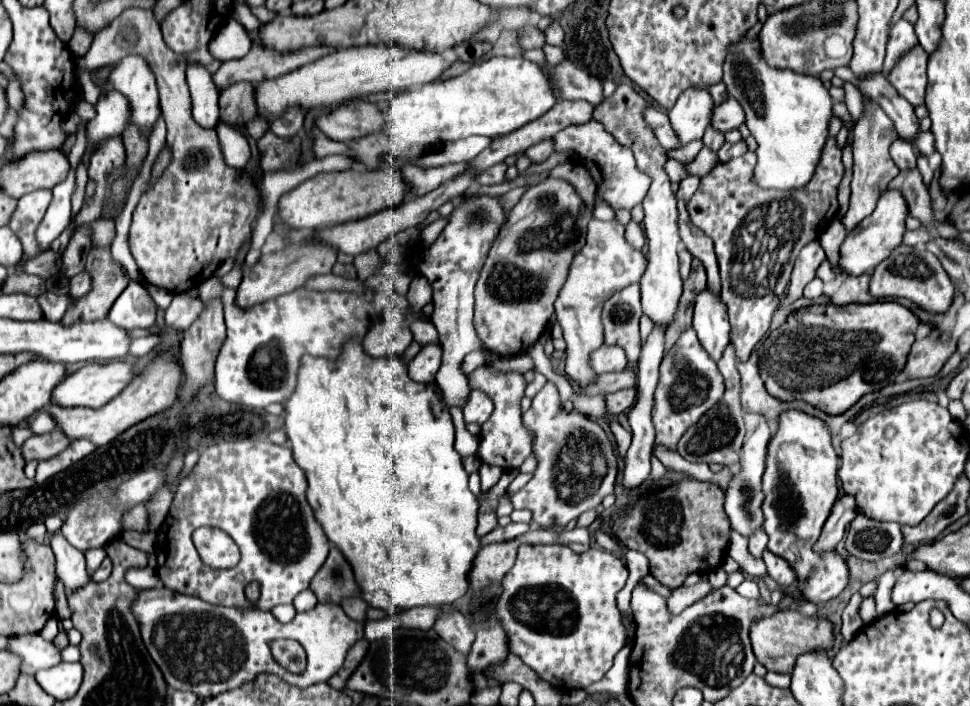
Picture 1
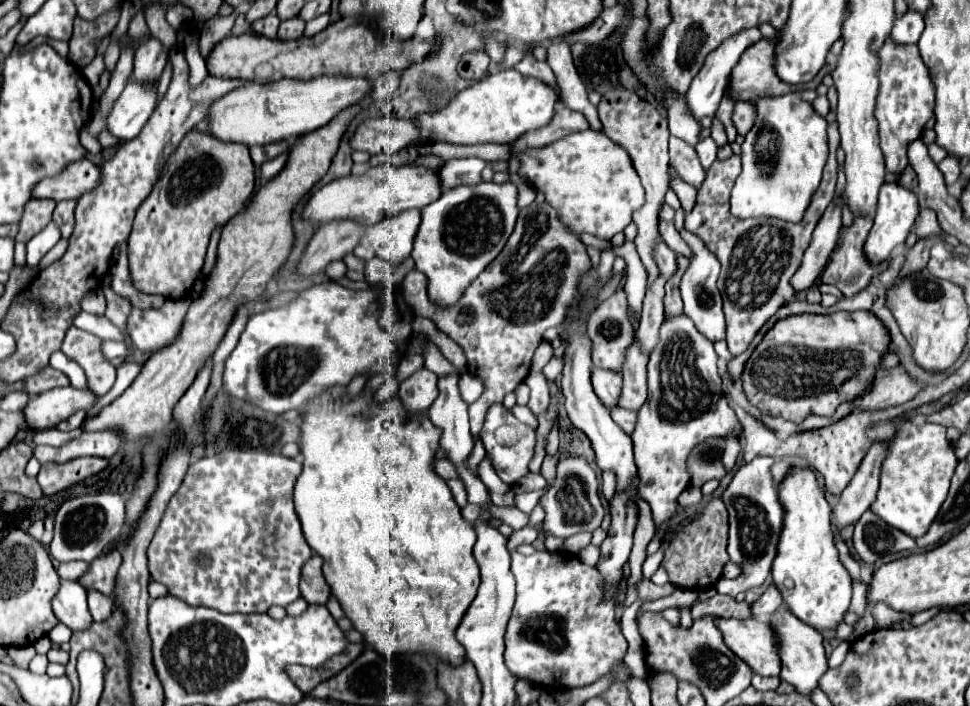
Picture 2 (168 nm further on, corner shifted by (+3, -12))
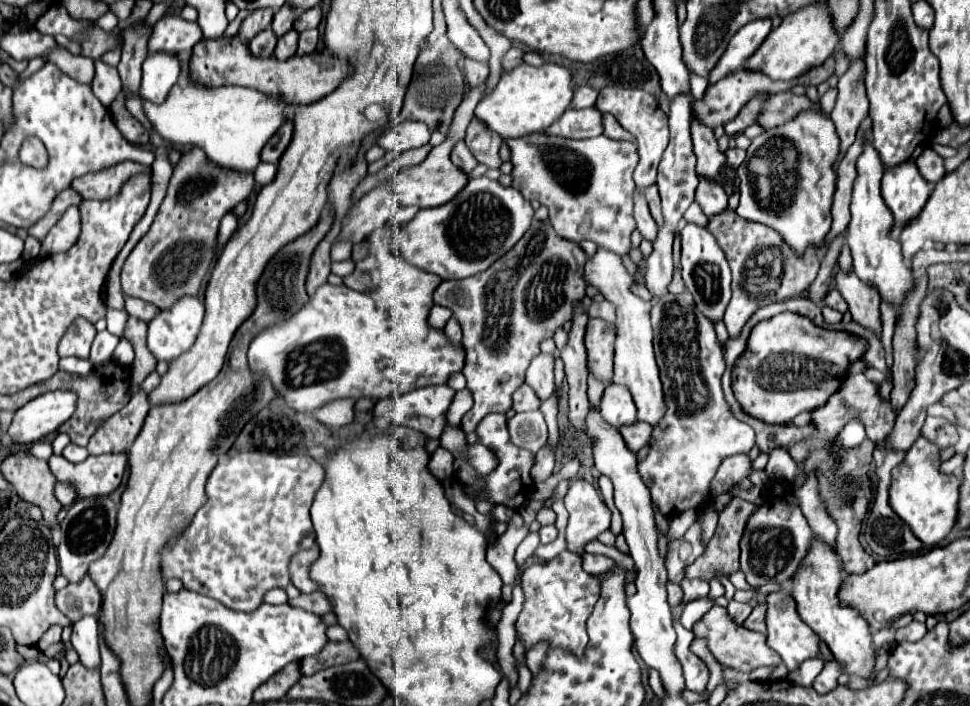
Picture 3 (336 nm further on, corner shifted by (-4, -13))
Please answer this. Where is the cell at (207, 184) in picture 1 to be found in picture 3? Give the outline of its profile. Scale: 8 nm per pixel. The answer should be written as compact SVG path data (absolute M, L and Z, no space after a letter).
M196 147L190 149L188 153L184 153L184 157L180 159L180 163L174 169L174 175L168 183L168 193L158 209L158 215L156 215L150 231L138 241L138 245L132 249L132 253L128 255L128 259L122 267L124 295L138 297L146 303L156 305L158 309L170 309L184 295L196 297L200 283L214 261L220 219L226 215L226 211L234 209L240 201L248 199L252 189L254 189L252 175L240 175L234 171L226 171L220 165L210 163L208 157L204 157L204 151L200 151Z

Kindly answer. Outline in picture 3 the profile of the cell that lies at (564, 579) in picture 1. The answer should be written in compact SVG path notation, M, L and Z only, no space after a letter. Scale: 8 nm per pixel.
M562 551L546 563L534 561L526 565L522 571L522 589L526 603L516 621L516 633L522 635L526 649L546 639L550 641L550 647L562 647L582 657L588 643L586 621L600 597L600 583L582 569L582 557Z

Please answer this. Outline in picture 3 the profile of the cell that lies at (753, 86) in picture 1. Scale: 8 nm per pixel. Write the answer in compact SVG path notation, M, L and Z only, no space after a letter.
M804 111L786 125L768 129L752 139L746 161L738 167L740 205L736 213L778 231L798 257L808 247L826 247L826 235L832 225L832 195L836 191L836 173L832 167L838 153L840 139L832 119L822 111Z

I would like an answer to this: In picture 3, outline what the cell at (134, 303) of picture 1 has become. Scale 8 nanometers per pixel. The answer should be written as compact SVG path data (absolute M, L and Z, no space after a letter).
M182 297L172 309L160 311L148 323L148 349L158 361L174 361L186 353L200 331L204 305L196 297Z

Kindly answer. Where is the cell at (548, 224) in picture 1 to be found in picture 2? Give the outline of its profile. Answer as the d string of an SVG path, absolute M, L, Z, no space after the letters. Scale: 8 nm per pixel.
M533 202L519 210L509 242L469 286L461 304L447 310L435 310L427 298L427 280L419 270L411 270L403 280L403 296L415 314L431 318L439 330L449 334L465 352L469 372L483 380L485 392L469 408L471 434L479 436L487 408L503 402L505 394L515 390L531 368L531 356L543 332L559 326L565 318L567 306L577 294L577 280L589 270L589 256L585 244L559 218L559 212L547 202Z

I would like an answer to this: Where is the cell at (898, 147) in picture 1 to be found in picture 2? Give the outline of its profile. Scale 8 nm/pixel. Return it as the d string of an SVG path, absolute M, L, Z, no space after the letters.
M887 40L881 48L881 92L877 96L877 120L881 150L885 166L893 174L901 174L907 168L907 144L921 136L925 122L933 116L933 82L925 68L917 46L899 46Z

